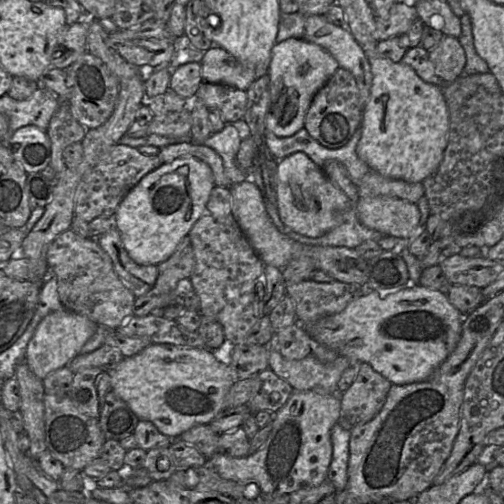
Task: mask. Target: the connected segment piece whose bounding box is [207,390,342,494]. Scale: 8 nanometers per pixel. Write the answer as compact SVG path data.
M293 390L285 404L273 413L272 430L255 452L240 458L217 452L208 459L208 465L222 478L256 483L269 494L286 494L317 486L327 479L332 457L331 429L341 416L340 395Z

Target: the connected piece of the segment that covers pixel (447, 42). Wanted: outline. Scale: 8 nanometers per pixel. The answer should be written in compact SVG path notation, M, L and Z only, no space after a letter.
M444 36L441 41L428 51L435 74L444 84L453 82L462 75L466 57L458 38Z

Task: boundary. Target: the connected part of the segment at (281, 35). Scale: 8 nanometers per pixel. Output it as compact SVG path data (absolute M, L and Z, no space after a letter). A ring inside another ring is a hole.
M300 12L292 14L281 13L276 43L289 38L302 39L315 43L328 51L338 62L339 67L348 70L355 78L361 97L362 113L370 95L372 72L368 59L351 32L328 22L323 15L305 15Z

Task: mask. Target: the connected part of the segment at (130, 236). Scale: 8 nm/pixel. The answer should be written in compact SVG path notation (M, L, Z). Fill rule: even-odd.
M195 157L176 158L146 174L115 213L115 227L130 258L140 265L166 261L202 215L214 186L210 166Z

